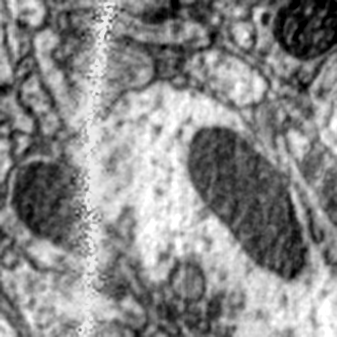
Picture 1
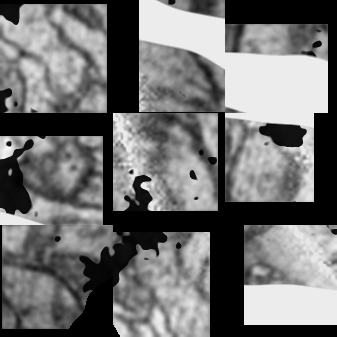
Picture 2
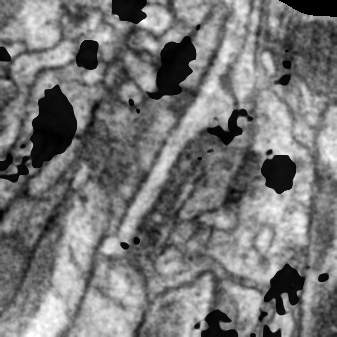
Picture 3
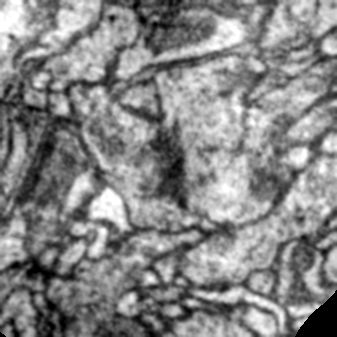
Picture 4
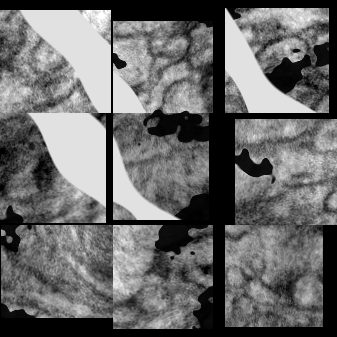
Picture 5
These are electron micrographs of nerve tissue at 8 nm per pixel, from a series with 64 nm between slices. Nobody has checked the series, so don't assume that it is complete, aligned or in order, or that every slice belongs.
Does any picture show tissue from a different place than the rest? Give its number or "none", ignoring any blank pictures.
1

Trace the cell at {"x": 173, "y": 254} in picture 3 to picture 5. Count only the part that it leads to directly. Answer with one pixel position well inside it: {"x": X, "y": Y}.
{"x": 98, "y": 17}

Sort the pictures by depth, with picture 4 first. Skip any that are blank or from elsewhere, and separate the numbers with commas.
4, 2, 5, 3

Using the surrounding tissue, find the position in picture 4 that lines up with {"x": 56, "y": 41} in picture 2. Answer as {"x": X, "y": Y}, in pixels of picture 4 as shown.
{"x": 92, "y": 38}

